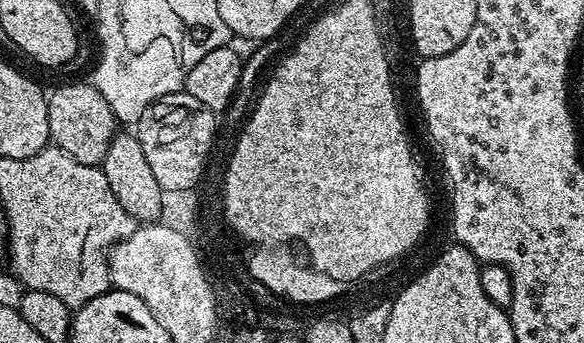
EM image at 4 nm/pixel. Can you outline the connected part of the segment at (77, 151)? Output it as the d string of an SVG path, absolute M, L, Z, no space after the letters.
M89 82L66 83L49 92L46 104L50 143L84 165L101 165L116 134L114 114L102 94Z

